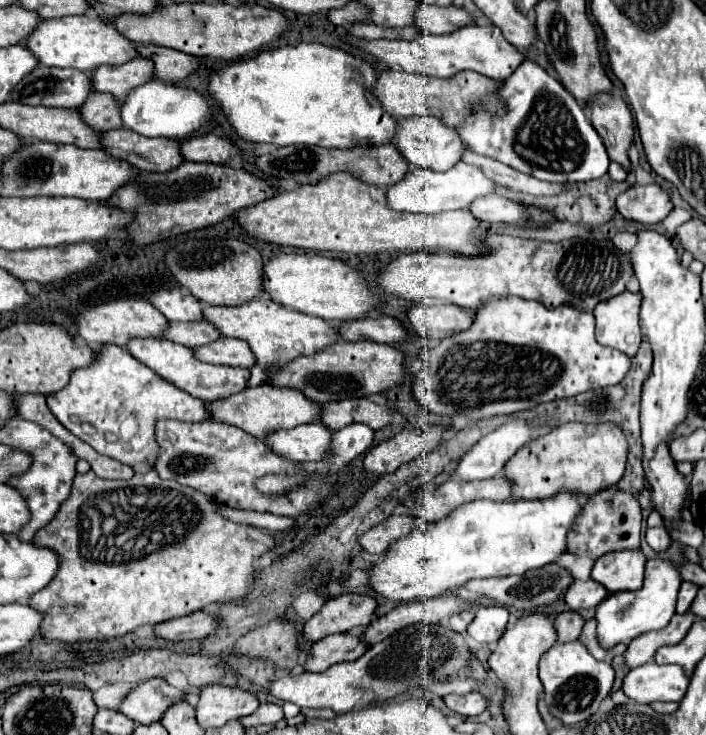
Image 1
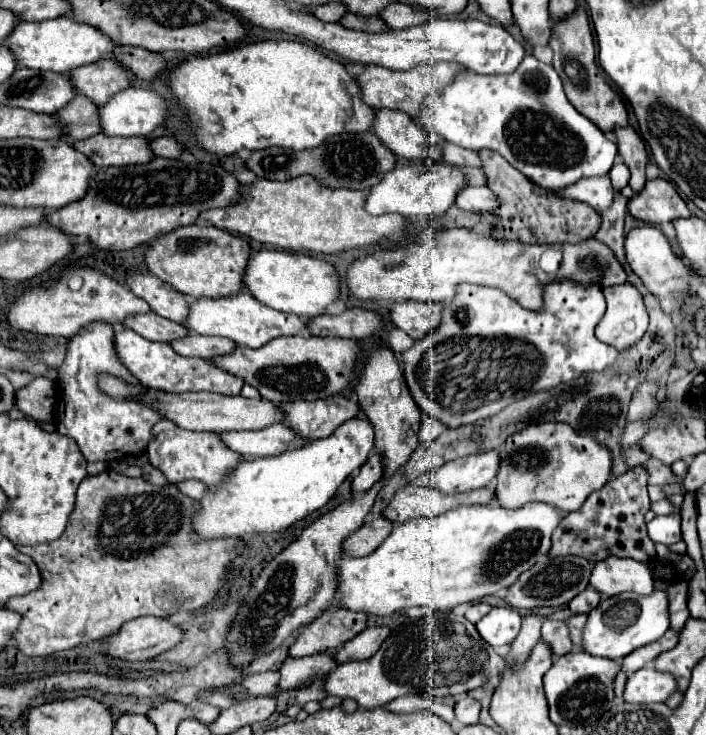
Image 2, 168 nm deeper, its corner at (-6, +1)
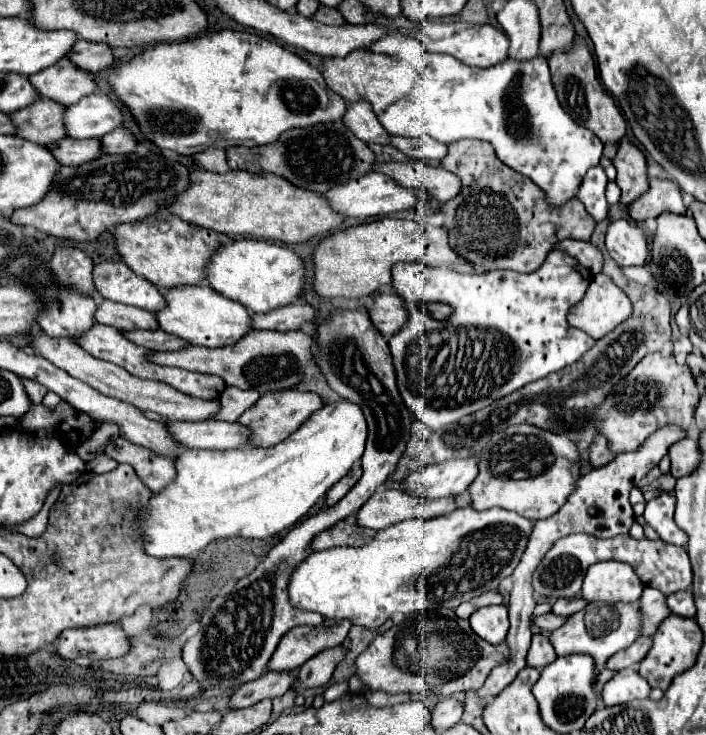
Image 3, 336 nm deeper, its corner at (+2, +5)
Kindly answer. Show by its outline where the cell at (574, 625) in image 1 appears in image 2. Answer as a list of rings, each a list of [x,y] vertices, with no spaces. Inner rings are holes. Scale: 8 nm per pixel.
[[[545,620],[543,630],[541,630],[541,638],[549,644],[549,648],[555,656],[563,656],[563,654],[571,652],[571,648],[573,648],[565,622]]]

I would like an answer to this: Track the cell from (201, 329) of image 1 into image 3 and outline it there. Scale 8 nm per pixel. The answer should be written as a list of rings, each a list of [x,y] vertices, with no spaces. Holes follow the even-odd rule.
[[[111,300],[99,302],[99,308],[95,312],[95,320],[99,324],[107,324],[107,326],[113,326],[123,332],[157,330],[159,328],[159,322],[153,312],[147,312],[143,308],[129,306],[129,304],[111,302]]]

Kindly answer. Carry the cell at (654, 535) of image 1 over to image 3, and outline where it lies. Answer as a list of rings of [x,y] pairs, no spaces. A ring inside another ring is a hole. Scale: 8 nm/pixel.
[[[663,492],[659,498],[647,502],[645,508],[645,524],[651,526],[663,542],[675,544],[675,546],[685,546],[687,544],[687,534],[675,524],[673,520],[675,514],[675,498],[669,492]]]

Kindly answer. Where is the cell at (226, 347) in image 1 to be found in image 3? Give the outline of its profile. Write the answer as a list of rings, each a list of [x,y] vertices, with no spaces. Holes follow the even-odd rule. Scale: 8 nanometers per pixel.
[[[133,330],[133,332],[125,332],[125,336],[131,342],[151,348],[155,352],[161,352],[161,350],[175,352],[175,350],[183,350],[185,346],[189,346],[187,342],[183,342],[183,338],[175,338],[173,334],[167,334],[163,330]]]

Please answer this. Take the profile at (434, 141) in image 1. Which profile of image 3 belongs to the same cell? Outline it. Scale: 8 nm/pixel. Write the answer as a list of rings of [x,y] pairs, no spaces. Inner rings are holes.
[[[355,102],[347,106],[343,122],[353,130],[353,134],[367,144],[389,144],[391,134],[379,124],[377,114],[369,102]]]

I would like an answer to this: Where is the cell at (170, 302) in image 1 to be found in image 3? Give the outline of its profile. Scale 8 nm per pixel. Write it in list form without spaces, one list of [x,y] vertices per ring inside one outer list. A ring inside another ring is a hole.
[[[101,262],[93,270],[93,278],[101,298],[145,308],[149,312],[165,308],[163,292],[143,276],[135,276],[125,262]]]

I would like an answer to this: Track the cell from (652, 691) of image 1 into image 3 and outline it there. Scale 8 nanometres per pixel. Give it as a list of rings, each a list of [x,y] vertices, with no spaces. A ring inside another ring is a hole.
[[[625,668],[625,670],[619,670],[603,686],[601,696],[603,696],[605,706],[615,706],[615,704],[627,704],[631,700],[647,698],[649,692],[651,692],[651,686],[637,672],[637,668]]]

